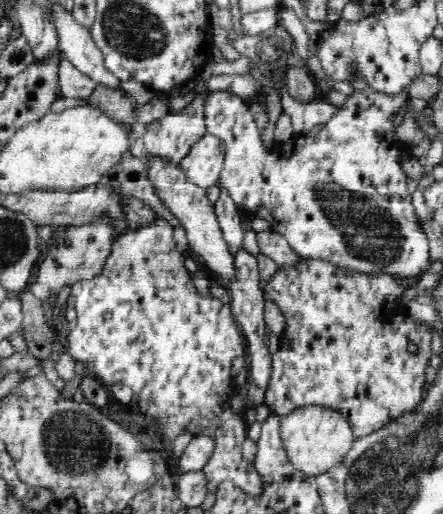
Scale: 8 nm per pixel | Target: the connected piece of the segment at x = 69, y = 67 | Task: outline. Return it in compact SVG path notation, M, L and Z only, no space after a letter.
M64 54L58 65L57 79L63 97L87 99L97 86L97 81L78 70Z

